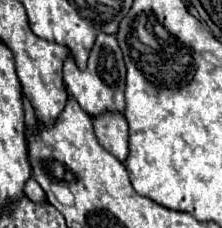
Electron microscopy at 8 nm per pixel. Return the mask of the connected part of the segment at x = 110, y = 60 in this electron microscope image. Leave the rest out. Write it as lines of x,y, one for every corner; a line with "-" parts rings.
97,36
97,44
91,50
87,68
81,72
77,70
73,58
65,60
63,66
63,80
67,94
93,118
107,114
107,112
125,112
125,64
119,50
119,44
115,36

